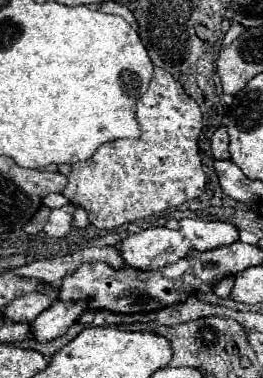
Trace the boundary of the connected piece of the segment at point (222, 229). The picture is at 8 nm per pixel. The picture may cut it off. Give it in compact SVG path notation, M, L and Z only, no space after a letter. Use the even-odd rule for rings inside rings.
M181 220L179 232L193 244L199 252L209 252L221 246L231 246L239 242L239 230L231 222L219 220Z

